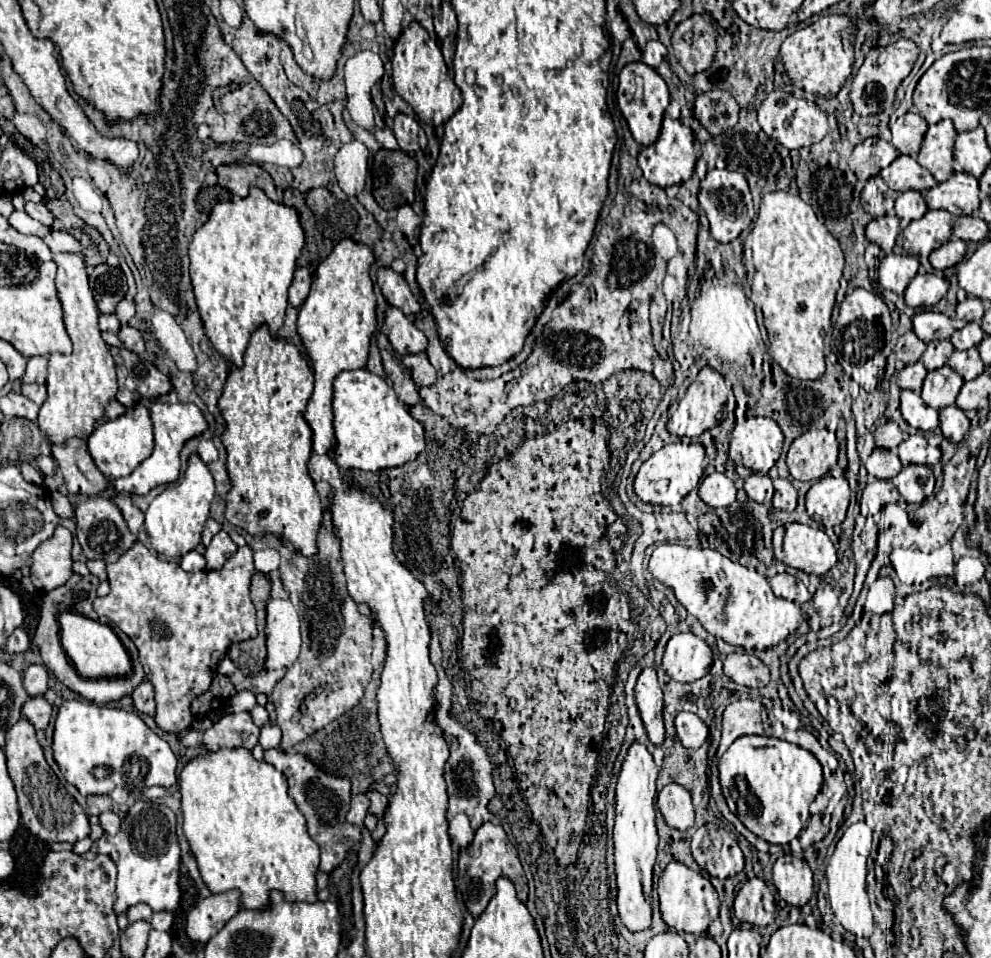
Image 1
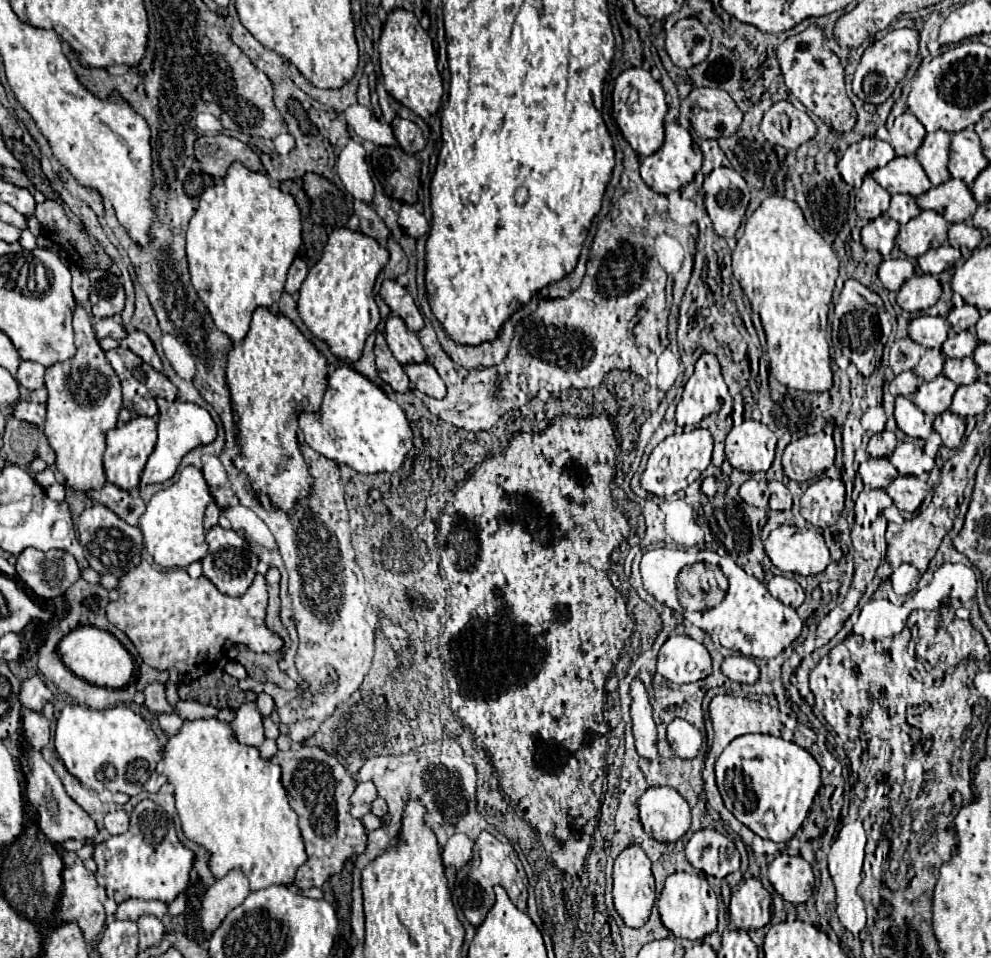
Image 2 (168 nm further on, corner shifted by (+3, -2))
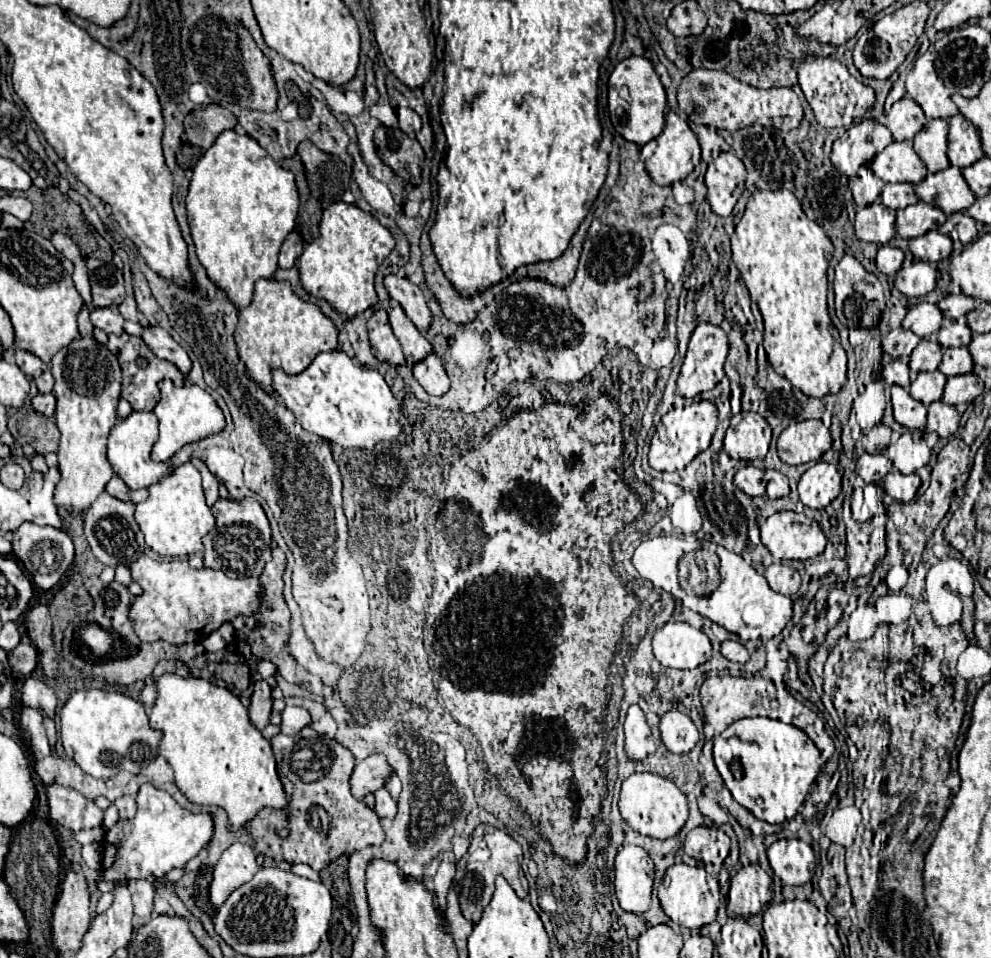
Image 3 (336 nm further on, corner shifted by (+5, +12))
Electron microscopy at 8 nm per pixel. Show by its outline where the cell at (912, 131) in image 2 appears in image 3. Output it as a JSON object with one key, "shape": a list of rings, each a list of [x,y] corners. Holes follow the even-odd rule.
{"shape":[[[909,96],[895,102],[887,114],[887,128],[895,140],[909,140],[925,126],[925,114],[917,102]]]}

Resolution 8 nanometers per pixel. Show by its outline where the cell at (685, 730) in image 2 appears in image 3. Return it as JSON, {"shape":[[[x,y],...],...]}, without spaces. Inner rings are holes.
{"shape":[[[669,710],[661,718],[659,730],[661,730],[661,740],[667,746],[667,750],[675,754],[689,752],[699,742],[699,732],[693,720],[679,710]]]}

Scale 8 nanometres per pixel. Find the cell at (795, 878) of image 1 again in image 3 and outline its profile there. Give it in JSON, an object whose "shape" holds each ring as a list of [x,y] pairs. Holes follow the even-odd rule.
{"shape":[[[777,840],[767,848],[769,864],[775,876],[787,886],[803,886],[815,874],[815,856],[809,844],[793,840]]]}

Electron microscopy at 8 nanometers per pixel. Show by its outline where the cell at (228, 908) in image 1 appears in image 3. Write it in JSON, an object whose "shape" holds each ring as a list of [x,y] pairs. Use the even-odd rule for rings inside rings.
{"shape":[[[235,842],[219,858],[213,870],[213,882],[209,886],[209,900],[213,906],[221,906],[233,890],[243,886],[259,870],[255,854],[249,844]]]}

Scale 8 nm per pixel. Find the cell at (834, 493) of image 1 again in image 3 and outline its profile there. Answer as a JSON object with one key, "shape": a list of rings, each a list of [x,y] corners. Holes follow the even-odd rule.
{"shape":[[[829,462],[813,464],[799,480],[799,498],[805,506],[821,510],[841,492],[841,474]]]}

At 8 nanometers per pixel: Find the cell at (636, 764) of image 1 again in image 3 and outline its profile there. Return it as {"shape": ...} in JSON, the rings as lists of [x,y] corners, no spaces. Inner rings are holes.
{"shape":[[[635,844],[623,846],[615,856],[615,894],[625,912],[643,914],[651,902],[653,860]]]}

